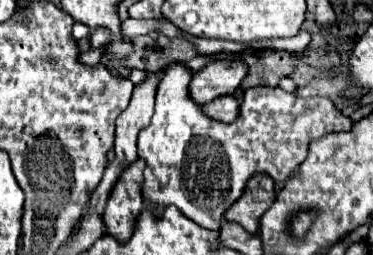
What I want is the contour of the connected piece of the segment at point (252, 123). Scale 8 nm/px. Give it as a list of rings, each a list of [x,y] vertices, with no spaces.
[[[171,62],[167,68],[163,68],[163,78],[157,88],[157,102],[155,102],[155,114],[151,118],[151,124],[139,132],[139,156],[147,162],[145,166],[145,180],[143,180],[143,196],[147,200],[147,206],[155,206],[161,214],[165,206],[175,204],[185,216],[189,216],[193,222],[197,222],[203,228],[219,230],[223,222],[225,210],[243,194],[245,182],[255,172],[269,174],[275,182],[285,182],[305,160],[309,144],[313,138],[321,138],[329,132],[347,132],[351,130],[353,122],[349,116],[345,116],[329,98],[299,98],[291,92],[285,92],[281,88],[269,88],[269,86],[257,86],[244,92],[244,100],[240,105],[240,115],[235,122],[223,124],[219,120],[213,120],[201,112],[199,104],[193,104],[189,100],[189,80],[193,72],[183,62]]]

